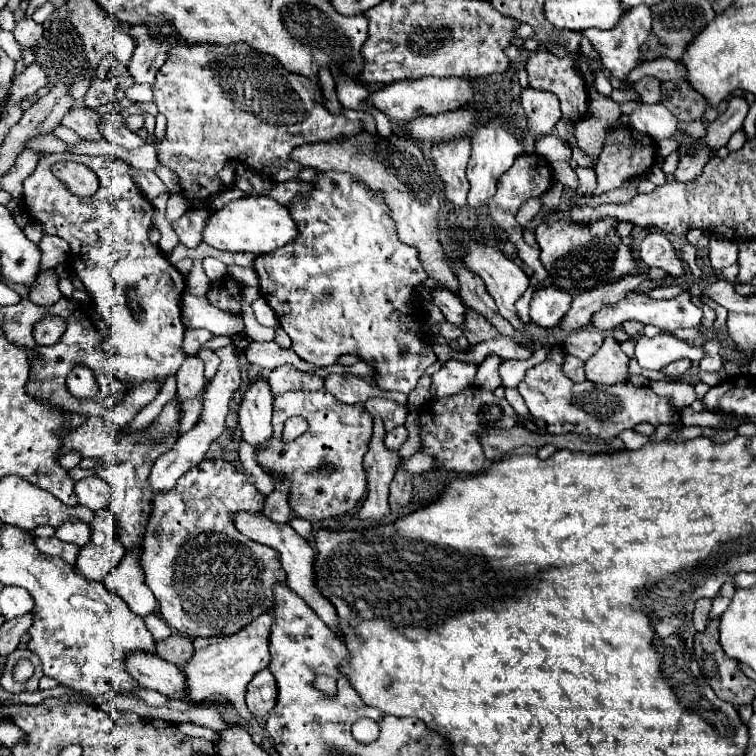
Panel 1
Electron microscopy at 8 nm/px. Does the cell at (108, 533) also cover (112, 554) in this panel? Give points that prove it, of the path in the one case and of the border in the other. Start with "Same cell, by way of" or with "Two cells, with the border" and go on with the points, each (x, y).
Same cell, by way of (108, 546)

